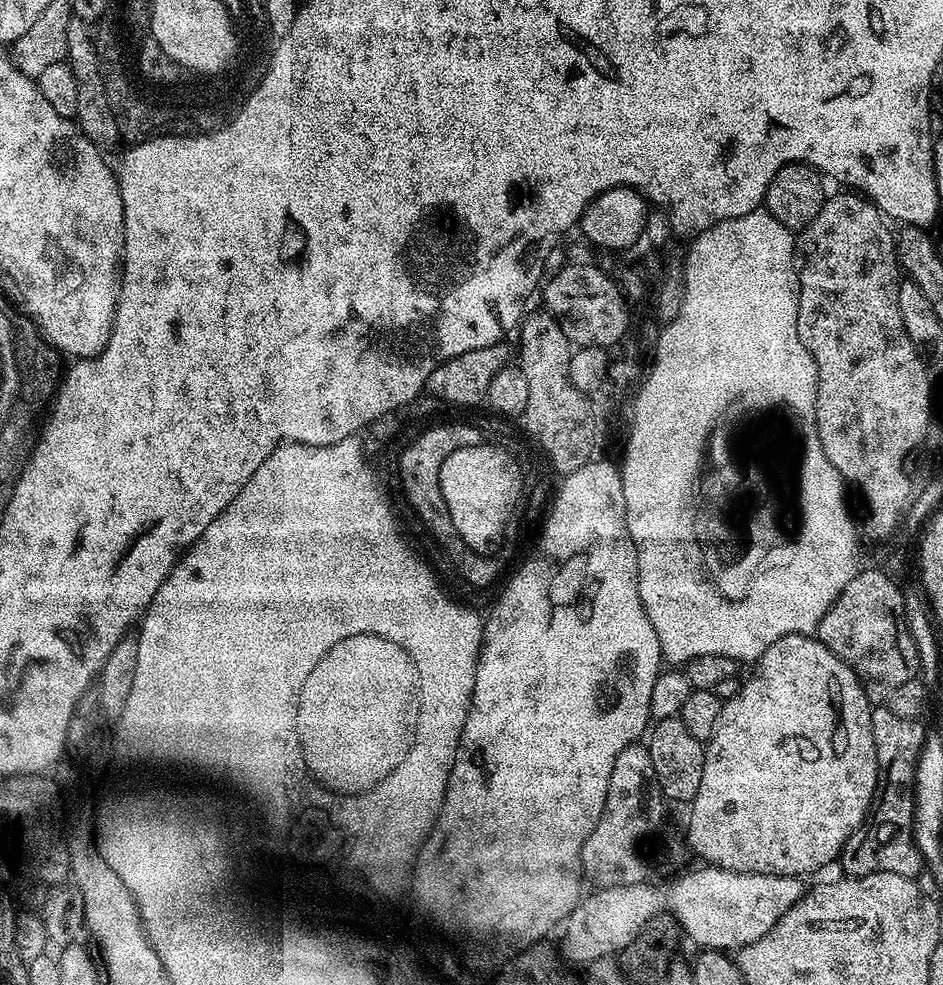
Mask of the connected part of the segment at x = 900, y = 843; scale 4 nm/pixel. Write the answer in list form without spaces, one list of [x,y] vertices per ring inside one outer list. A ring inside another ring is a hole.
[[[876,706],[872,708],[872,717],[870,718],[870,726],[874,734],[874,750],[876,751],[876,761],[878,762],[878,778],[876,779],[876,789],[874,790],[874,798],[872,804],[868,807],[868,812],[864,816],[864,821],[860,823],[854,830],[854,834],[850,834],[850,838],[844,843],[844,849],[841,850],[838,857],[838,864],[845,868],[849,877],[865,876],[866,874],[878,874],[885,872],[886,874],[902,874],[903,876],[919,877],[919,872],[922,873],[926,868],[924,855],[920,853],[920,848],[916,844],[916,833],[914,825],[916,823],[916,767],[918,766],[918,758],[920,751],[924,745],[924,737],[926,728],[923,728],[923,723],[920,720],[911,720],[910,718],[901,718],[899,714],[894,714],[894,710],[890,710],[887,706]]]

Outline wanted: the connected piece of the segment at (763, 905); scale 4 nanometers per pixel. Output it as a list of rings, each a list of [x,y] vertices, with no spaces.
[[[700,866],[696,870],[685,871],[688,878],[688,904],[675,911],[685,937],[688,936],[704,950],[739,950],[750,942],[762,938],[777,922],[795,906],[806,891],[806,884],[798,876],[775,876],[774,874],[754,874],[753,872],[735,872],[725,868]]]

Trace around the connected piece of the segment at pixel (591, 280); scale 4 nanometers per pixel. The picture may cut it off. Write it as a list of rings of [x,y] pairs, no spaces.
[[[580,262],[576,264],[568,264],[565,268],[560,268],[552,277],[547,277],[544,288],[544,304],[546,311],[557,320],[558,326],[562,328],[562,333],[566,334],[566,338],[573,345],[581,348],[600,347],[611,349],[611,344],[616,344],[623,338],[628,330],[628,304],[625,293],[622,291],[621,285],[616,284],[603,272],[600,268],[595,268],[592,264],[584,264],[588,262]]]

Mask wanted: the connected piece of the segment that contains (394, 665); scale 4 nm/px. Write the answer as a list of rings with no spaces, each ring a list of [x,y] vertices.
[[[368,632],[350,638],[342,638],[334,646],[330,646],[330,650],[324,655],[322,662],[318,662],[318,666],[314,666],[314,670],[310,670],[310,678],[306,678],[300,691],[298,722],[304,752],[308,756],[308,765],[312,767],[312,771],[319,779],[340,790],[367,790],[373,788],[375,784],[381,784],[402,763],[406,754],[410,754],[410,750],[416,744],[416,731],[420,728],[420,675],[416,669],[415,660],[394,638],[371,636]]]

